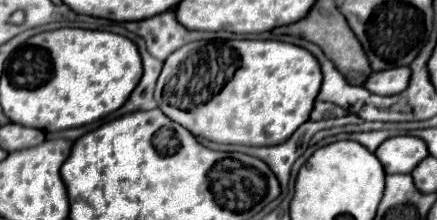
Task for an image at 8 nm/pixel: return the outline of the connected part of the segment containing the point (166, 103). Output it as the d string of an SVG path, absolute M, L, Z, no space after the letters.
M216 39L194 41L176 49L164 61L154 99L164 115L184 125L196 137L234 145L272 145L284 143L284 139L310 117L316 91L320 91L320 65L306 49L282 41Z

